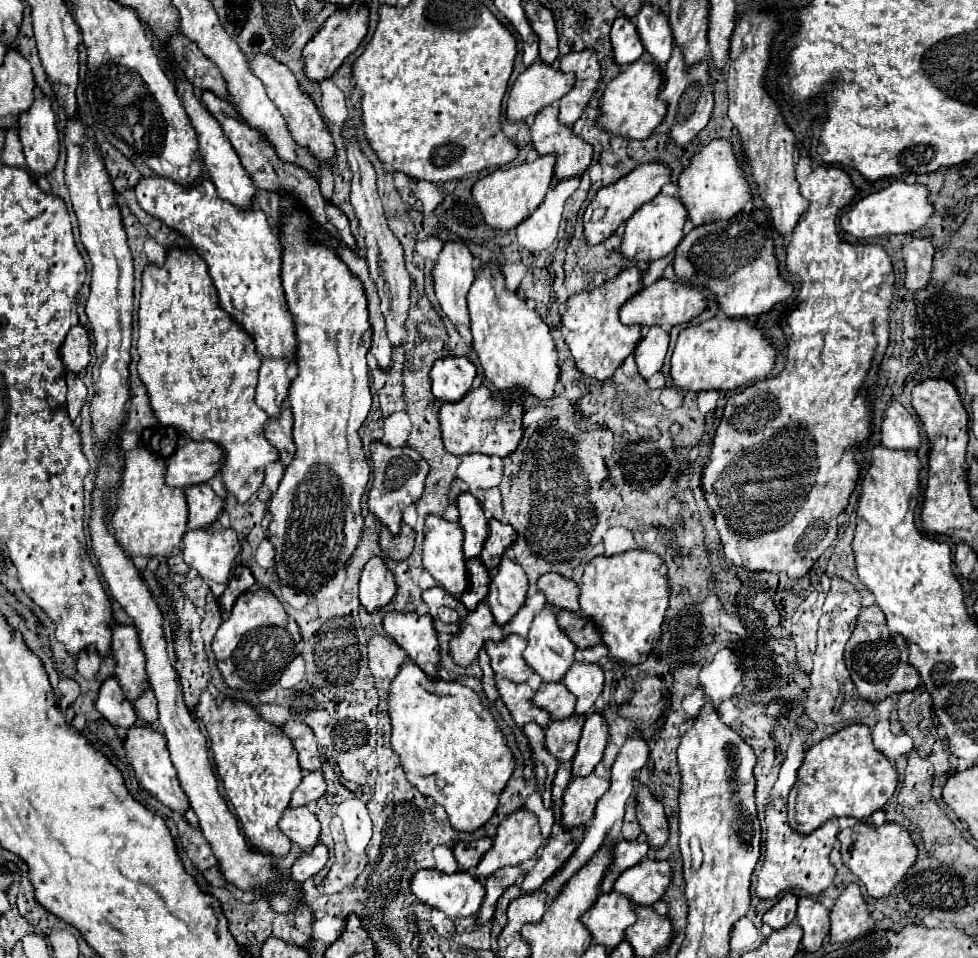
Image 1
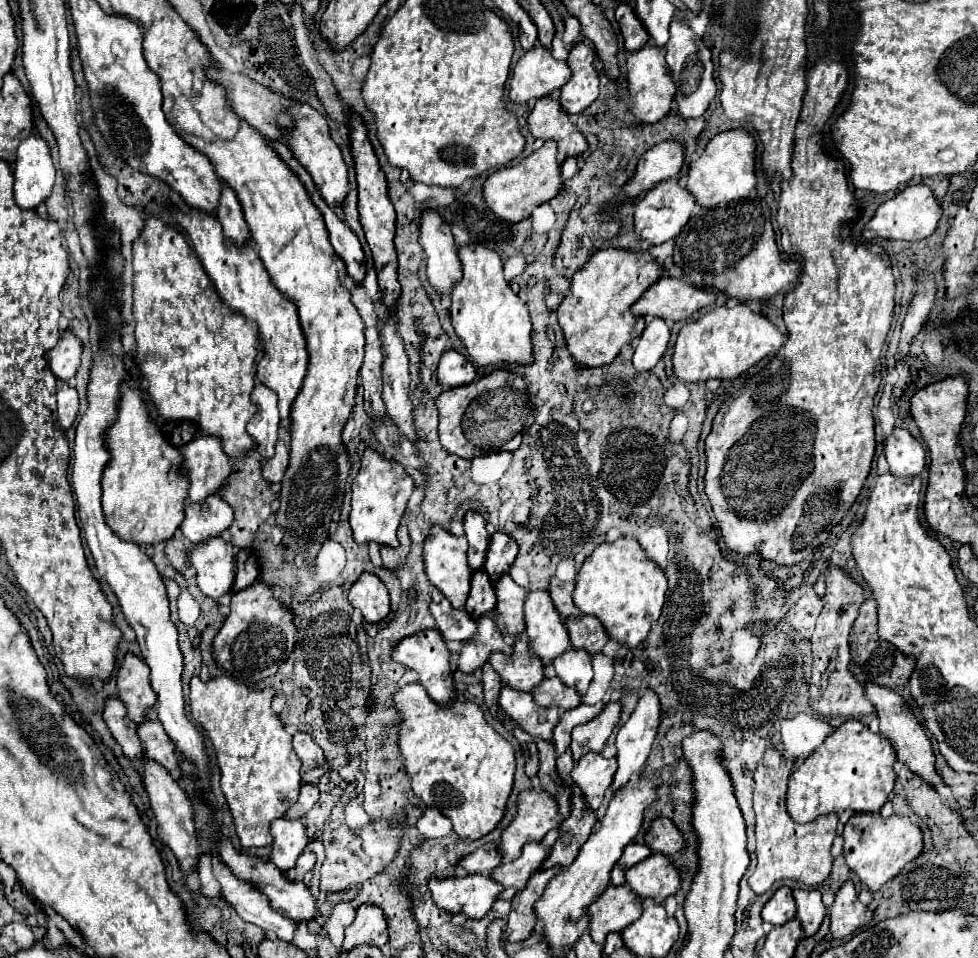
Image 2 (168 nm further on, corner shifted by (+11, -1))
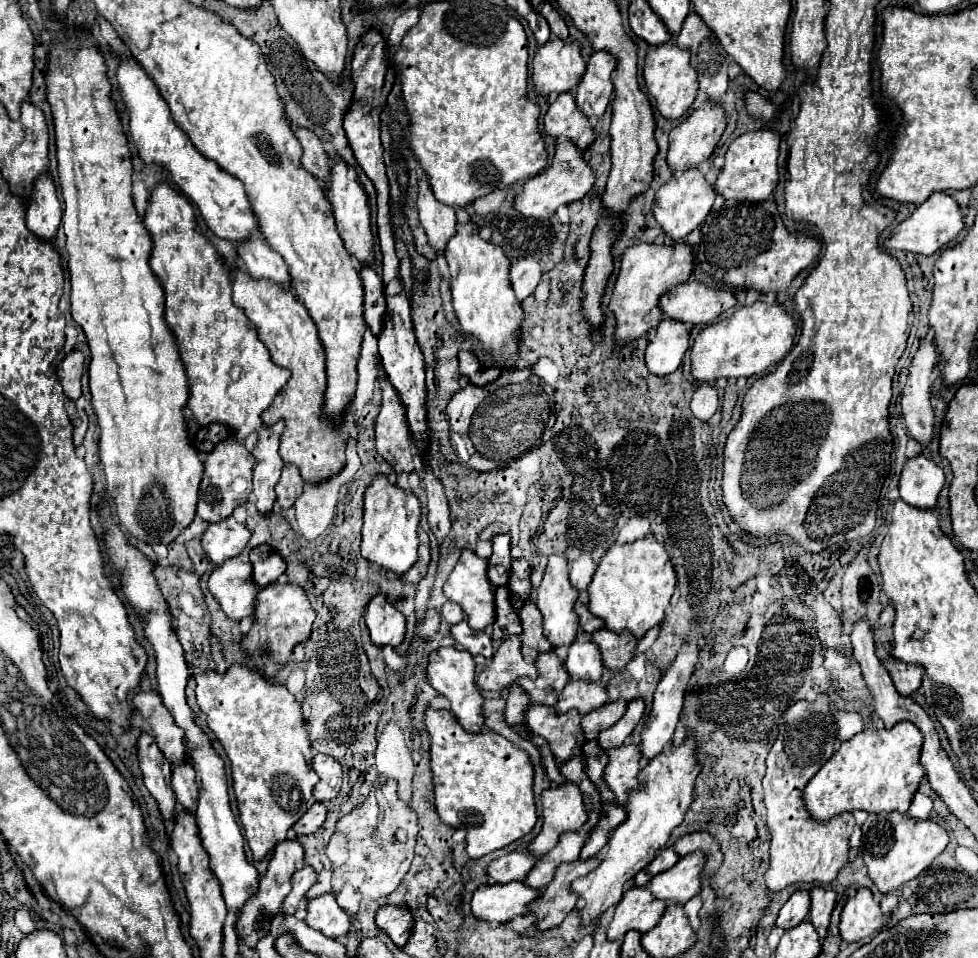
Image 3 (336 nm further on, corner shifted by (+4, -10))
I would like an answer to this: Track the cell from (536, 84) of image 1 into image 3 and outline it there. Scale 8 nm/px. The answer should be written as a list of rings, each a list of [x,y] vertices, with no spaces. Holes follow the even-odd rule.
[[[558,38],[548,40],[532,60],[532,82],[540,96],[570,92],[582,80],[586,62],[580,56],[580,46]]]

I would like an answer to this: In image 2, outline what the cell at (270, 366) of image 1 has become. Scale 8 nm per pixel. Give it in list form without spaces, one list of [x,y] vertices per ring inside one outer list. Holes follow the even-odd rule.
[[[257,383],[253,391],[253,403],[257,405],[257,415],[247,423],[247,433],[255,443],[255,451],[261,459],[273,457],[273,447],[279,439],[279,409],[277,409],[277,395],[265,385]]]

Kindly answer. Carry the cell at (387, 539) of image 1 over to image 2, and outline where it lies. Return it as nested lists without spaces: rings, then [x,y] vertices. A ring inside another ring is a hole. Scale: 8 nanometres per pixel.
[[[401,525],[401,527],[399,527],[397,537],[399,537],[399,541],[401,541],[401,545],[399,545],[397,549],[385,549],[385,547],[381,547],[383,565],[385,565],[387,569],[393,569],[393,571],[405,565],[407,555],[409,555],[409,549],[411,549],[411,537],[409,537],[407,525]]]

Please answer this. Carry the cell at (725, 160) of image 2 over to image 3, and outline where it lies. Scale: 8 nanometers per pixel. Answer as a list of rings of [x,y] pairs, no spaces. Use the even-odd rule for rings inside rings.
[[[756,130],[738,136],[726,150],[724,166],[712,184],[716,194],[726,200],[766,200],[778,184],[778,144],[780,136],[772,130]]]

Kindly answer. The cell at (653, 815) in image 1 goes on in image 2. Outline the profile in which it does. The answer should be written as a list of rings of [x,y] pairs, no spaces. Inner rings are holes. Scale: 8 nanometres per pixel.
[[[655,819],[649,833],[645,835],[645,843],[659,853],[665,855],[675,855],[685,849],[685,839],[681,831],[675,827],[671,819]]]

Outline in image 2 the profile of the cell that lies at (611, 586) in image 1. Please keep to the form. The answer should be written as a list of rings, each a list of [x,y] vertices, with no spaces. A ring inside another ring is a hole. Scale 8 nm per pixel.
[[[621,537],[613,543],[599,545],[585,559],[585,563],[583,563],[583,567],[579,569],[579,575],[577,575],[577,585],[575,585],[575,591],[573,591],[573,603],[579,607],[581,613],[595,615],[605,625],[611,639],[619,641],[621,645],[635,647],[647,637],[651,625],[659,619],[663,603],[665,603],[665,591],[667,591],[667,579],[665,579],[661,567],[653,559],[647,557],[647,553],[643,551],[643,547],[639,545],[637,539]]]

